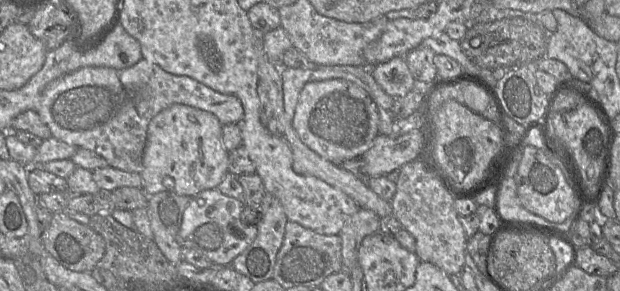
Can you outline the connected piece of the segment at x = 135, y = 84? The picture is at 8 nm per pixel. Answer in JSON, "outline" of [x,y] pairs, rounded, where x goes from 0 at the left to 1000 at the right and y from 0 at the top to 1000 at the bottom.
{"outline":[[[232,199],[203,237],[135,230],[94,268],[69,313],[60,388],[69,423],[81,440],[87,474],[156,526],[171,546],[176,574],[227,598],[239,430],[250,395],[279,357],[297,357],[340,385],[356,430],[381,426],[394,395],[392,364],[382,330],[345,313],[303,261],[274,254]]]}

